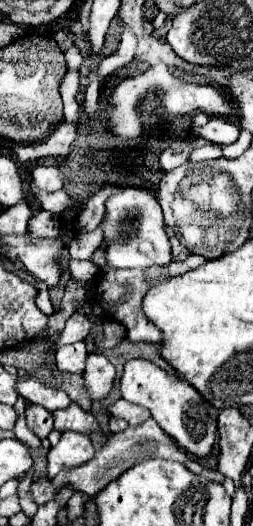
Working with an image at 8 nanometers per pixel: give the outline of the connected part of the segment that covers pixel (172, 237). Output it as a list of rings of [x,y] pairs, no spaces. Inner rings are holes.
[[[163,224],[163,228],[165,228],[165,234],[167,234],[167,238],[169,238],[171,246],[173,246],[173,260],[171,260],[171,264],[173,264],[173,262],[185,262],[185,260],[191,256],[191,252],[189,252],[185,246],[181,246],[175,230],[173,230],[169,224]]]

